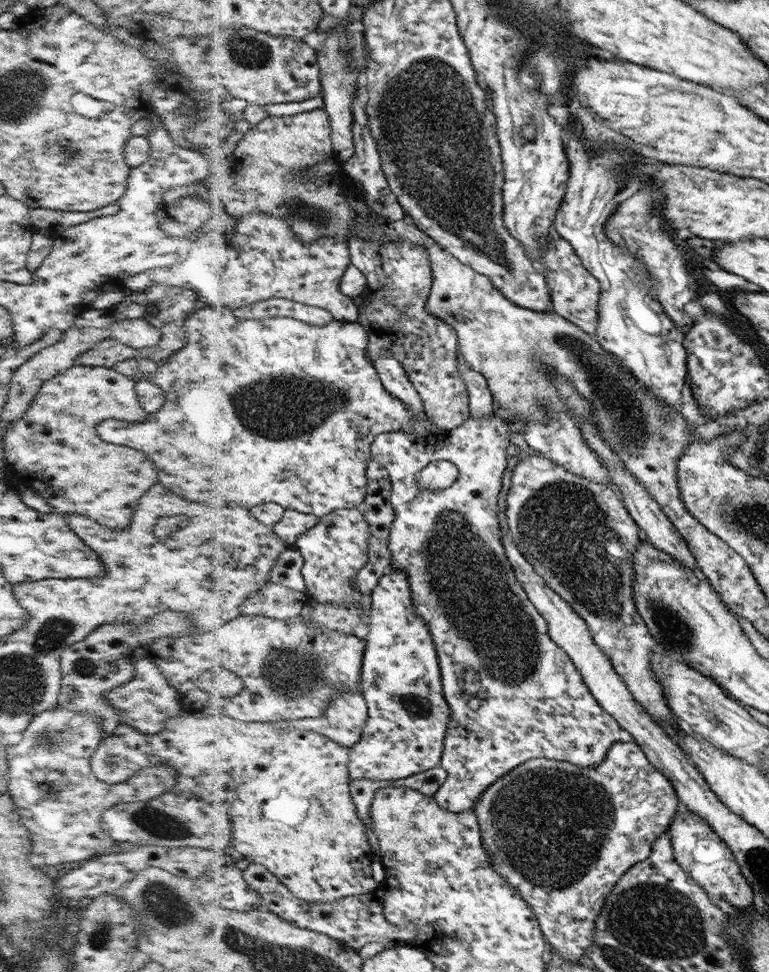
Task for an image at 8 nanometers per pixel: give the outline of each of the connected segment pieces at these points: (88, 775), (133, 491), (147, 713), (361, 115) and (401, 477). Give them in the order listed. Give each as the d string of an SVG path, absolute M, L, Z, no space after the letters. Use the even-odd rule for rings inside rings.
M56 706L53 709L36 714L30 725L22 733L18 745L7 747L9 757L8 792L12 796L22 824L29 830L32 848L31 860L36 865L55 867L62 862L82 862L112 852L112 846L118 844L102 827L104 812L121 802L131 803L149 801L158 798L174 786L176 775L174 769L167 764L147 766L139 770L136 778L129 783L109 785L98 780L91 769L91 756L95 753L103 739L100 718L84 716L82 713L70 712Z
M76 364L43 383L24 416L11 422L1 436L6 464L17 474L18 479L22 478L33 491L43 496L57 513L80 513L112 531L126 528L140 497L159 482L157 468L145 452L104 442L97 434L96 427L102 421L131 423L142 422L148 418L149 414L138 400L135 388L137 382L132 377L116 372L114 367Z
M144 654L138 655L134 663L134 678L122 686L105 694L106 700L119 712L120 725L128 724L146 734L156 734L165 728L168 718L179 716L184 712L181 694L169 683L164 673L154 661Z
M363 81L357 90L357 97L354 102L354 115L356 115L356 125L354 133L358 149L356 154L345 163L345 176L356 180L363 191L364 200L366 200L378 215L391 218L393 221L410 220L407 210L399 201L400 197L394 192L388 176L384 170L382 153L380 152L378 142L375 140L372 130L370 130L370 118L368 118L368 104L370 102L370 91L367 82Z
M492 415L491 417L478 417L472 418L468 417L461 425L460 428L454 429L449 431L448 433L444 433L440 436L428 436L428 435L421 435L420 433L408 433L404 431L398 432L389 432L389 433L382 433L376 437L376 440L373 442L372 445L372 454L378 462L383 463L385 467L389 471L391 471L391 479L393 482L393 497L392 502L395 503L395 509L397 512L397 519L395 520L395 525L393 528L392 538L391 538L391 549L393 554L393 564L394 568L402 569L403 571L408 572L409 577L411 578L412 590L413 590L413 598L415 599L415 604L419 608L419 615L422 615L424 619L427 620L427 624L431 626L431 631L433 632L435 638L435 644L439 650L439 656L441 660L441 665L443 666L443 681L444 681L444 688L447 695L447 701L451 703L451 709L454 710L454 714L452 714L452 726L448 729L447 732L447 748L446 752L443 756L443 764L442 766L449 772L448 780L446 784L440 788L437 792L436 800L448 810L451 810L455 813L463 813L464 811L474 810L475 802L479 801L479 798L482 797L483 790L490 788L492 784L495 784L496 781L502 778L503 774L511 772L512 769L518 768L520 765L532 760L532 759L543 759L549 758L555 761L562 761L562 762L569 762L575 764L576 766L582 768L592 768L596 765L602 764L604 760L606 760L606 756L608 754L608 750L610 750L611 746L616 742L620 741L620 724L618 720L614 718L614 716L608 714L607 710L604 710L601 703L594 697L594 695L590 691L590 687L587 686L587 683L584 681L582 673L578 667L575 666L574 661L572 661L571 656L568 656L567 652L563 650L559 644L556 644L554 639L551 638L550 635L550 626L548 626L548 622L546 619L540 615L538 608L535 607L535 604L531 602L530 596L528 596L523 584L520 582L518 578L518 574L516 574L516 570L514 569L512 562L510 561L508 555L506 554L506 547L503 546L502 541L502 530L498 528L498 494L500 494L500 488L502 488L502 474L504 474L504 470L506 470L506 448L508 448L508 425L509 423L505 420L500 419L497 415ZM436 460L450 460L451 462L455 463L459 466L460 469L460 478L456 481L454 486L447 488L446 490L430 490L430 489L420 489L418 485L418 472L422 470L422 468L426 468L428 464L432 464L432 462L436 462Z

